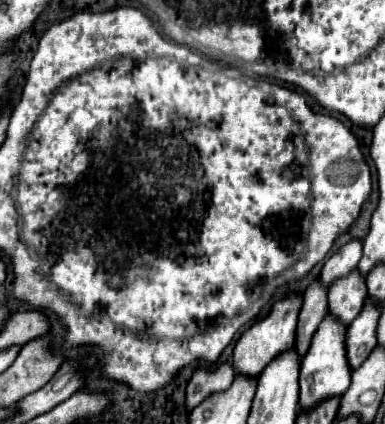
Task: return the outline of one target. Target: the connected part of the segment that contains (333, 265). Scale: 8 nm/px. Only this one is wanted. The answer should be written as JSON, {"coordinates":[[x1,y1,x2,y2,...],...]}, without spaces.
{"coordinates":[[352,239,348,241,346,245,342,245,322,267,322,283,326,287,330,287,330,283,336,279,336,277,342,277,346,275,350,269,354,269,358,265,362,257,362,241,360,239]]}

